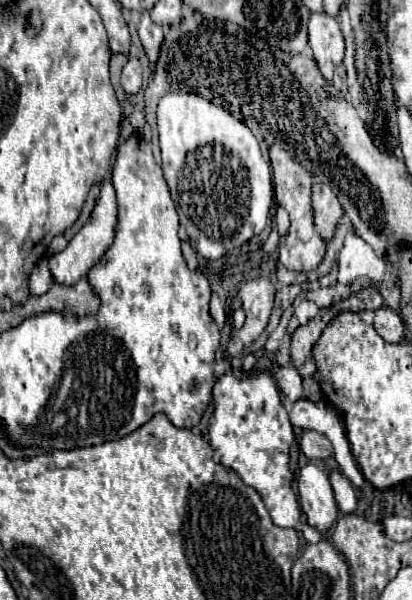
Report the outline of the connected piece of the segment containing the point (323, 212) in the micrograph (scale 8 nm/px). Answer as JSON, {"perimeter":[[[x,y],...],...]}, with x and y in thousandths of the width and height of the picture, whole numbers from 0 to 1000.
{"perimeter":[[[769,303],[760,310],[760,350],[765,350],[765,377],[769,387],[803,400],[813,393],[813,380],[823,377],[823,367],[837,360],[837,350],[828,347],[808,313],[799,307]]]}

